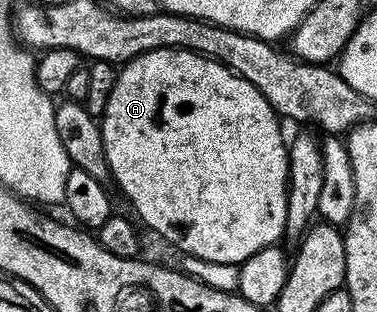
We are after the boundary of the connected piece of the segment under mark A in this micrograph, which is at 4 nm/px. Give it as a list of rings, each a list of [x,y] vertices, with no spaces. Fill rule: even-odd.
[[[155,50],[142,56],[132,58],[119,67],[114,84],[114,92],[110,92],[110,100],[106,100],[106,108],[100,122],[102,140],[106,148],[108,173],[111,181],[120,185],[122,193],[128,197],[130,205],[136,209],[135,217],[145,222],[160,238],[165,238],[172,246],[177,246],[181,255],[189,254],[198,260],[214,261],[217,264],[228,264],[239,267],[254,252],[267,246],[275,246],[285,237],[286,208],[288,194],[288,147],[286,134],[280,131],[281,119],[275,110],[242,76],[238,76],[228,66],[215,62],[204,54],[195,54],[189,50]]]

